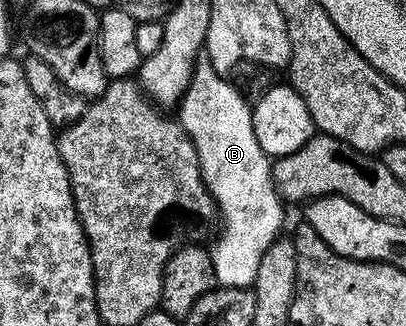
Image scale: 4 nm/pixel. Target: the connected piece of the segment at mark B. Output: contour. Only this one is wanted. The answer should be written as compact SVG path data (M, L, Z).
M199 57L194 66L194 75L186 89L180 103L180 121L186 129L186 134L196 148L196 156L200 160L200 172L208 192L214 197L218 205L222 235L218 243L210 250L210 259L214 265L214 276L220 286L248 286L253 287L256 268L260 264L260 256L268 249L268 244L282 233L283 199L278 196L278 189L274 186L272 160L260 148L256 140L256 132L252 132L252 106L247 102L241 90L233 81L212 68L210 59Z

